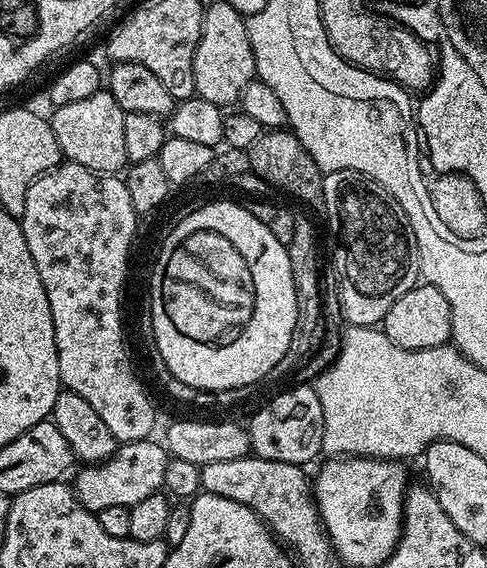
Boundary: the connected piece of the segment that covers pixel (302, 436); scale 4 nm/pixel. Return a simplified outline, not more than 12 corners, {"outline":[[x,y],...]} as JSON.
{"outline":[[310,384],[251,417],[250,452],[310,466],[323,453],[321,399]]}

